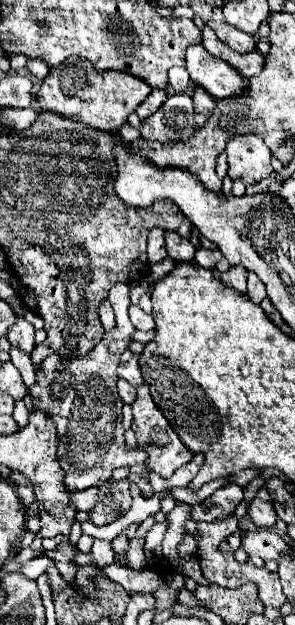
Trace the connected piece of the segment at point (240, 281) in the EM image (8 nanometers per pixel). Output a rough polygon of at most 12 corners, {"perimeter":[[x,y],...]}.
{"perimeter":[[233,266],[219,276],[221,282],[247,294],[247,270]]}

